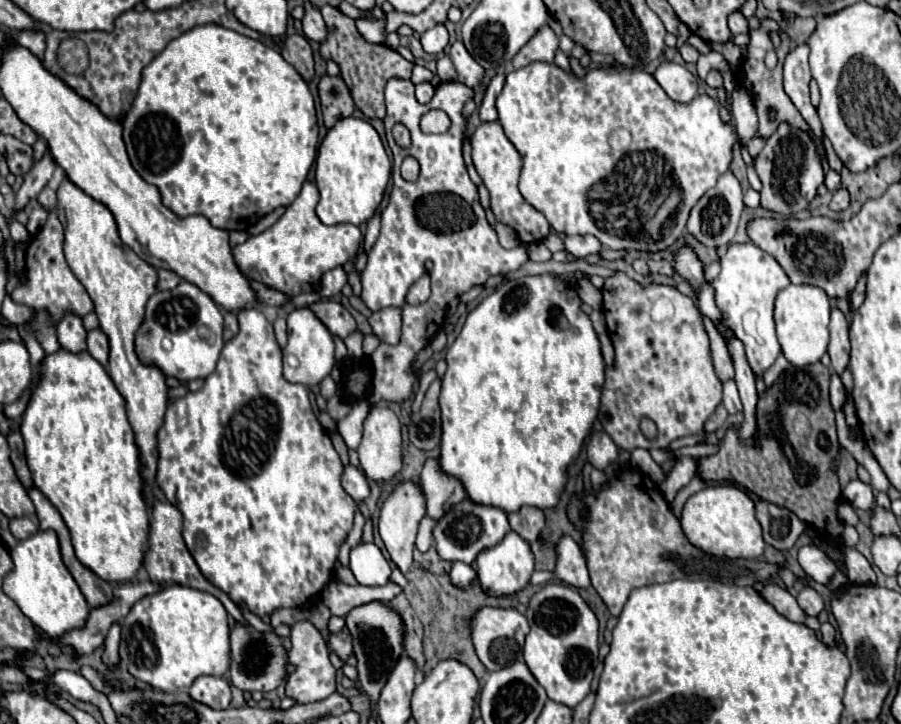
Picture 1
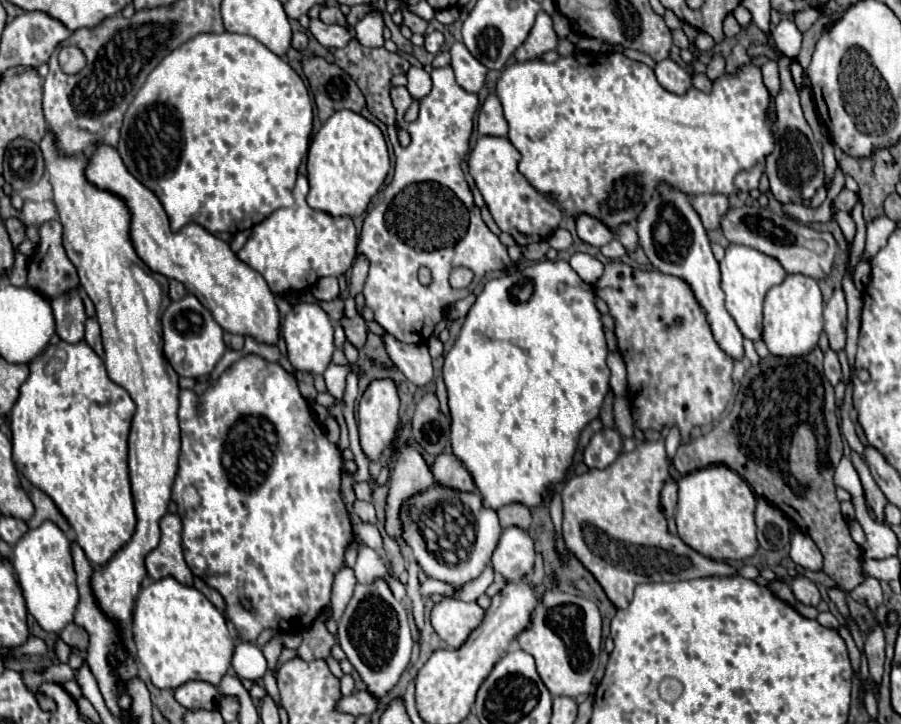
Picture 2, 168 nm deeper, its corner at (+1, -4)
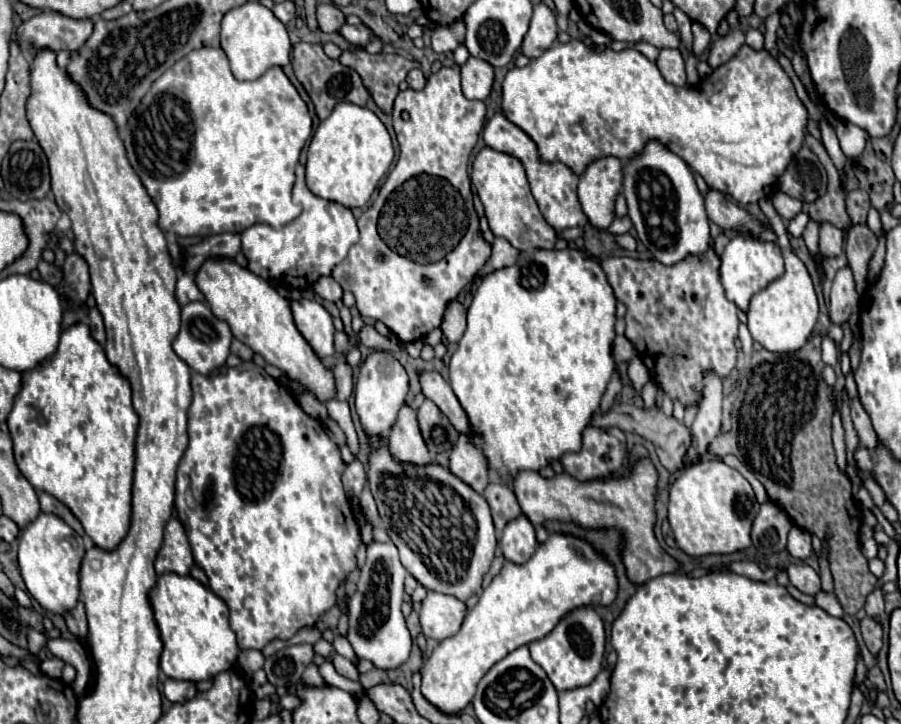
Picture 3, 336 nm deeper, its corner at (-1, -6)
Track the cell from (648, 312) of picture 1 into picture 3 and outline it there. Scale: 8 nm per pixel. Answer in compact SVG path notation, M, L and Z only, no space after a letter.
M713 246L703 256L691 256L675 266L663 266L657 260L607 258L601 268L615 298L627 308L625 338L643 358L653 382L685 408L699 406L703 400L703 376L715 372L725 380L737 364L737 306L725 298Z

